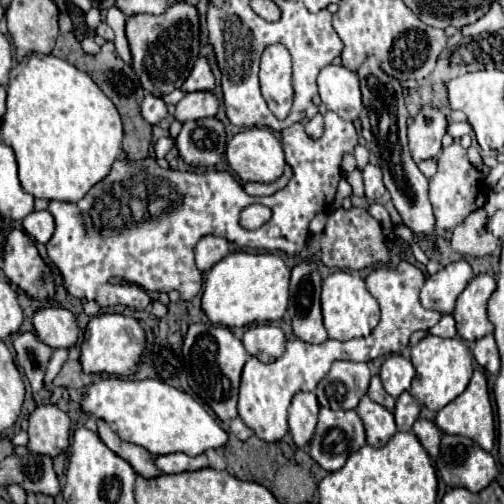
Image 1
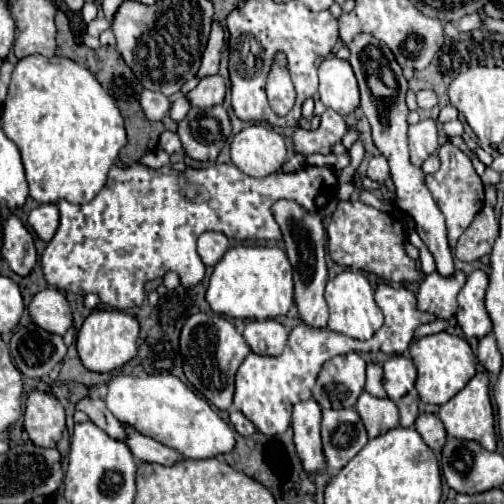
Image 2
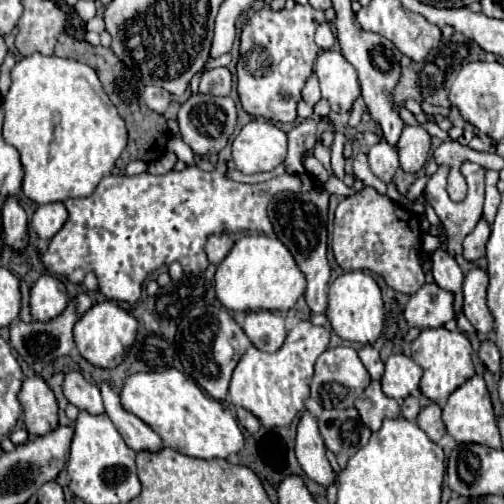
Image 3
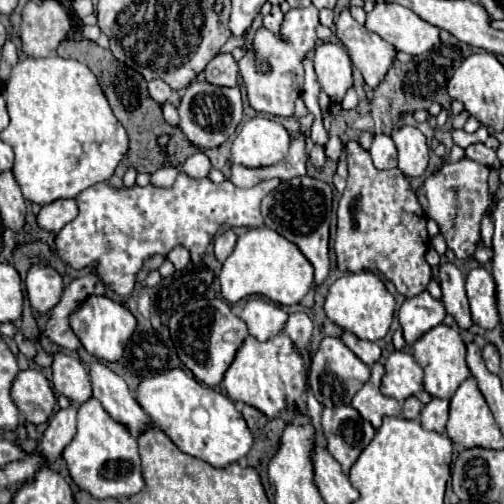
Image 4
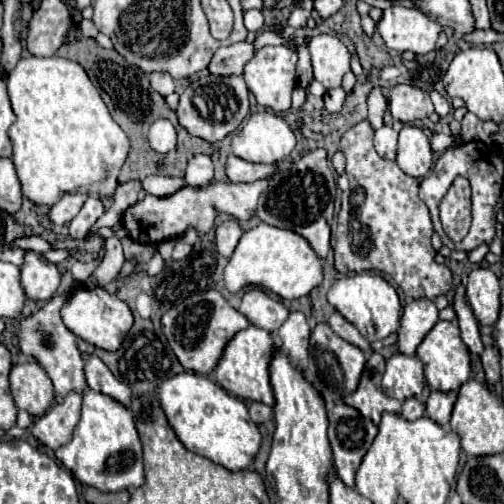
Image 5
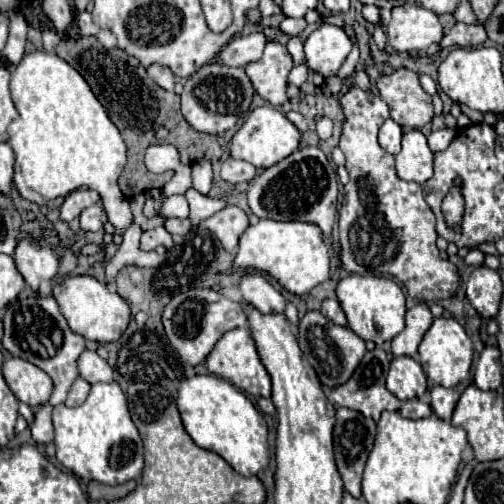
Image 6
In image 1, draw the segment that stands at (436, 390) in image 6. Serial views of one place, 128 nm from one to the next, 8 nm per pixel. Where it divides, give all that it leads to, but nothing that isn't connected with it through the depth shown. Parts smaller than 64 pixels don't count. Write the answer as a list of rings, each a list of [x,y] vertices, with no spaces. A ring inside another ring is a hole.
[[[418,418],[412,430],[414,430],[414,434],[418,436],[420,444],[426,448],[426,452],[428,452],[432,458],[436,458],[438,452],[440,452],[440,440],[442,440],[440,428],[438,428],[432,420]]]

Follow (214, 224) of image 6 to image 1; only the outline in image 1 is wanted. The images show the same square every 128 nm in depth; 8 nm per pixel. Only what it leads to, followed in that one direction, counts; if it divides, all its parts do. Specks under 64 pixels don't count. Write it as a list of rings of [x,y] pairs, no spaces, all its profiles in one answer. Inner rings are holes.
[[[204,236],[196,248],[196,266],[200,272],[208,272],[216,262],[220,262],[224,256],[228,256],[230,248],[228,248],[228,240],[220,238],[220,236]]]

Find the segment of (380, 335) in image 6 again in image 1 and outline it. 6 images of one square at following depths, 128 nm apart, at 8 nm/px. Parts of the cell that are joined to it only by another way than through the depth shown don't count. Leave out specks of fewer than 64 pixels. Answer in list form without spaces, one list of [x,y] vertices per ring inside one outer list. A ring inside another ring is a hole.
[[[338,270],[330,274],[322,284],[322,316],[324,326],[328,330],[328,336],[334,340],[352,340],[352,338],[364,338],[368,336],[376,324],[380,322],[380,308],[378,302],[372,298],[372,294],[366,288],[366,282],[356,272]]]

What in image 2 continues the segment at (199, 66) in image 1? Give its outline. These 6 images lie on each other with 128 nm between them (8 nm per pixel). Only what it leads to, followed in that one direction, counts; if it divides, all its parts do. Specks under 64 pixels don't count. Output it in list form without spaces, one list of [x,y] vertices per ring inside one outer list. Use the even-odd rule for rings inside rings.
[[[216,20],[214,26],[212,26],[212,32],[210,32],[210,40],[208,40],[208,46],[204,50],[204,56],[202,56],[202,66],[198,70],[198,76],[204,78],[204,76],[212,76],[218,72],[218,64],[220,64],[220,52],[222,52],[222,46],[224,46],[224,26]]]

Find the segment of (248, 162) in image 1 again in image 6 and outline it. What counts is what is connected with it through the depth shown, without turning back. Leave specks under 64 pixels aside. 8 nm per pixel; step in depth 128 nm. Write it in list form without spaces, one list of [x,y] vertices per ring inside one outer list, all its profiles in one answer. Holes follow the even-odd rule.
[[[258,106],[248,114],[246,122],[234,134],[230,142],[230,154],[232,158],[246,160],[256,168],[270,168],[280,160],[284,160],[286,156],[290,156],[298,148],[300,138],[302,138],[300,130],[286,118],[286,114],[282,114],[274,106]]]

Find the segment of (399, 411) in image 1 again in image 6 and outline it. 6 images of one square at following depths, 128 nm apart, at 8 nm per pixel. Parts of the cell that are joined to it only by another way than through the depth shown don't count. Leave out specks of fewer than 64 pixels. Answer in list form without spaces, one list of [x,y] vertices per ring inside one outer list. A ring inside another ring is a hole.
[[[406,400],[402,402],[402,408],[400,408],[400,414],[404,418],[428,418],[432,416],[432,408],[430,404],[426,404],[424,400]]]

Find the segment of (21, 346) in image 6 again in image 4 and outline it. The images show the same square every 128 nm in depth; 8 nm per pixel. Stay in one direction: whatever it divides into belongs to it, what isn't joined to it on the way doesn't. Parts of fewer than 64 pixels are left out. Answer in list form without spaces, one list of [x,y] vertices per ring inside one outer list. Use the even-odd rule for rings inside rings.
[[[58,350],[54,354],[50,370],[52,370],[54,388],[60,394],[64,394],[66,398],[70,398],[72,402],[82,404],[92,396],[88,372],[86,372],[86,368],[82,366],[82,362],[78,358],[68,356],[62,350]]]

